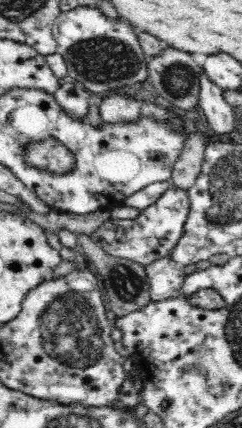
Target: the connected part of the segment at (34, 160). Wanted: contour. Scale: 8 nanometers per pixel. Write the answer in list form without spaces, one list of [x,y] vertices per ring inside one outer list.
[[[46,138],[39,142],[28,142],[24,147],[24,159],[28,165],[46,173],[64,175],[76,165],[72,151],[56,138]]]

